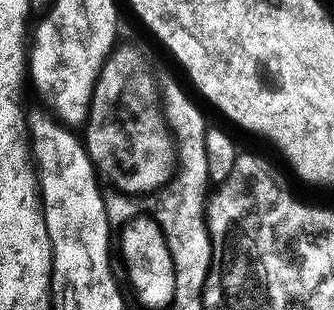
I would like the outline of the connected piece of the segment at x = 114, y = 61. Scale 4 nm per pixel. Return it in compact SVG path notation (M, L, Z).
M122 46L113 49L102 64L100 75L96 77L82 138L93 163L108 169L109 176L116 178L118 189L156 192L173 177L177 165L177 147L164 123L158 90L154 78L152 82L148 75L143 56L132 46Z

